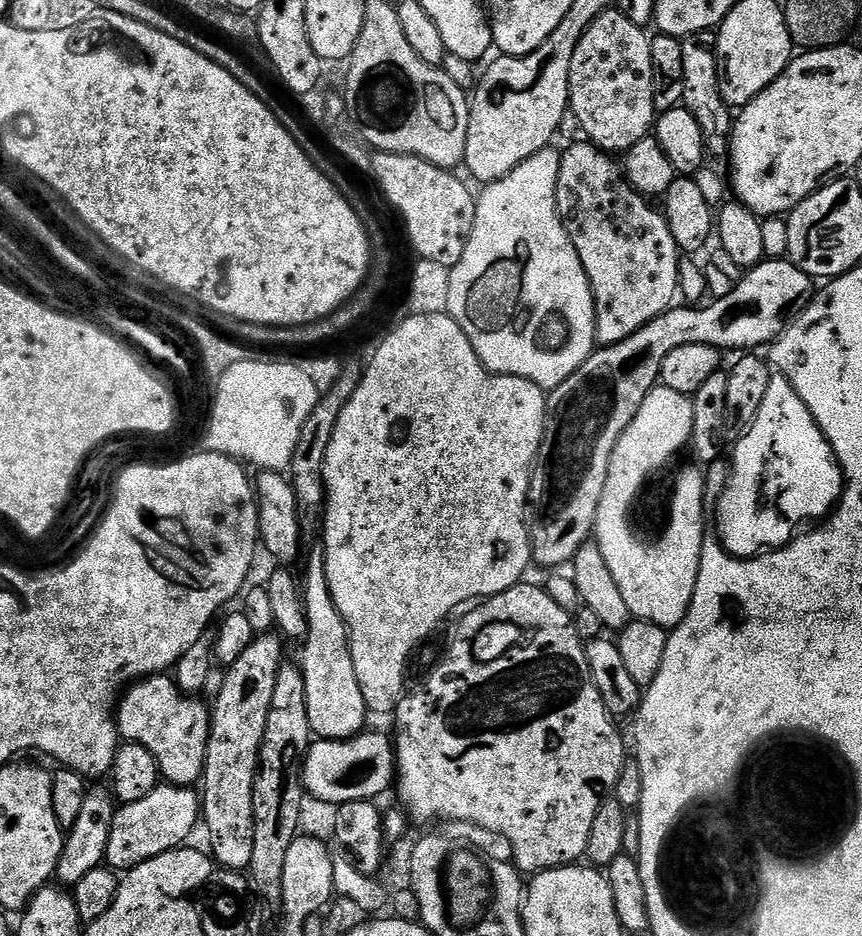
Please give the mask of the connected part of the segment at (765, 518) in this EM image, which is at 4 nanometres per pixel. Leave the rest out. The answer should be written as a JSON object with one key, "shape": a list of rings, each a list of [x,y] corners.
{"shape":[[[782,374],[773,375],[766,399],[758,418],[743,433],[732,452],[732,477],[716,504],[715,531],[720,537],[724,551],[731,556],[751,558],[765,550],[783,548],[797,535],[799,524],[807,520],[820,522],[835,509],[844,494],[844,472],[836,461],[834,450],[822,430],[814,422],[806,402],[798,398],[794,386]]]}

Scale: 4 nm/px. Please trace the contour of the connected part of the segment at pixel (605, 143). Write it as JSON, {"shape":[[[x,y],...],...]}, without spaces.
{"shape":[[[609,10],[594,18],[590,30],[582,34],[582,42],[578,42],[578,50],[574,50],[574,62],[570,62],[568,83],[570,112],[573,117],[576,115],[581,130],[588,135],[585,137],[606,153],[627,154],[635,144],[642,142],[653,131],[658,113],[654,106],[651,45],[649,33],[643,27],[635,25],[626,13]]]}

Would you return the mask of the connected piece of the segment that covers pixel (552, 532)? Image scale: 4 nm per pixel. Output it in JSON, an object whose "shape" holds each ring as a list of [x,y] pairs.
{"shape":[[[767,258],[760,261],[754,268],[747,269],[744,277],[741,278],[733,286],[733,292],[729,297],[713,299],[711,302],[705,303],[703,306],[673,306],[664,312],[658,318],[654,318],[654,322],[650,322],[646,326],[642,326],[642,330],[638,330],[634,334],[630,334],[630,338],[626,338],[617,344],[600,346],[593,351],[592,356],[578,370],[574,370],[574,374],[570,374],[570,378],[566,378],[566,382],[562,382],[562,386],[551,389],[547,393],[548,397],[548,417],[546,418],[546,426],[544,427],[544,440],[540,444],[540,452],[536,456],[536,463],[532,474],[532,491],[530,500],[533,505],[536,504],[540,509],[535,509],[534,519],[530,524],[530,535],[532,537],[532,558],[538,565],[544,568],[552,568],[548,570],[560,570],[563,566],[571,565],[574,557],[578,554],[578,550],[586,543],[589,543],[590,537],[593,535],[596,527],[596,515],[598,514],[598,502],[602,502],[602,490],[606,490],[606,478],[610,470],[610,458],[614,454],[614,446],[618,446],[618,438],[622,438],[622,434],[626,430],[626,426],[630,426],[630,422],[634,422],[634,418],[638,414],[638,406],[642,406],[642,402],[646,398],[646,394],[650,394],[652,388],[657,387],[660,371],[662,370],[662,362],[666,362],[666,354],[670,354],[670,350],[678,350],[678,346],[686,346],[687,344],[706,344],[711,348],[727,350],[727,348],[744,348],[740,350],[760,350],[760,347],[771,345],[780,337],[785,328],[800,315],[801,310],[806,307],[814,295],[813,277],[808,276],[802,270],[798,270],[793,266],[791,260],[785,258],[783,260],[769,260]]]}

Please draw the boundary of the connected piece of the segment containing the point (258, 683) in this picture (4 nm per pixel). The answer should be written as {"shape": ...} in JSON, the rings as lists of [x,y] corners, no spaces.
{"shape":[[[274,632],[253,637],[242,657],[225,671],[224,684],[212,706],[211,734],[202,777],[202,818],[208,828],[209,849],[215,863],[229,871],[245,871],[253,862],[254,782],[277,675],[284,663],[282,646],[283,639]]]}

